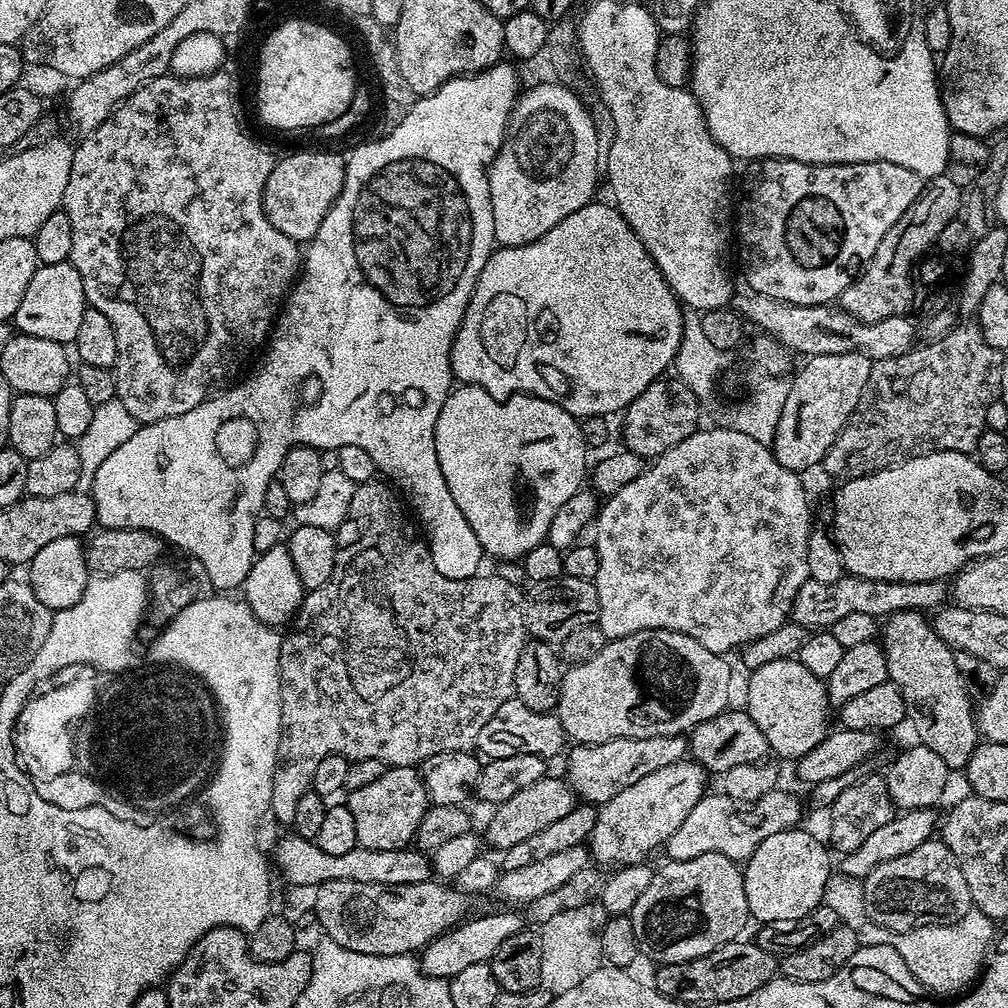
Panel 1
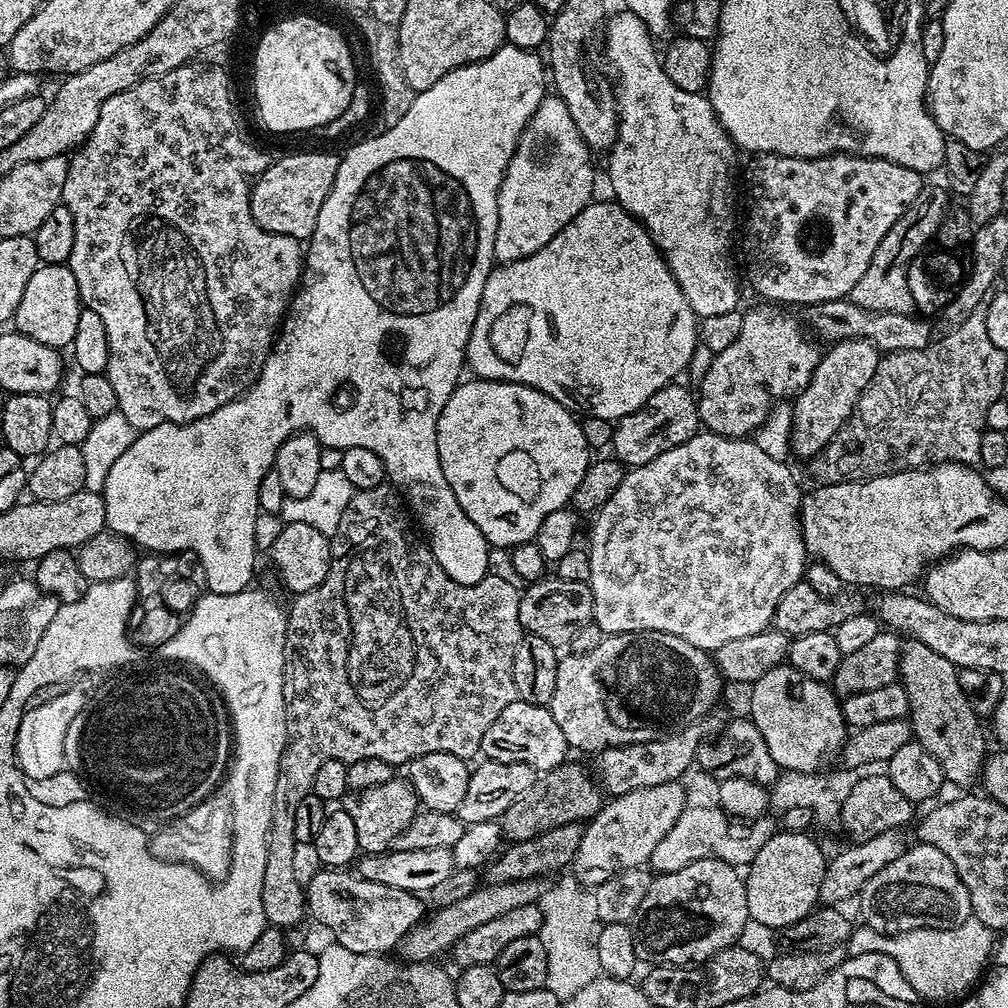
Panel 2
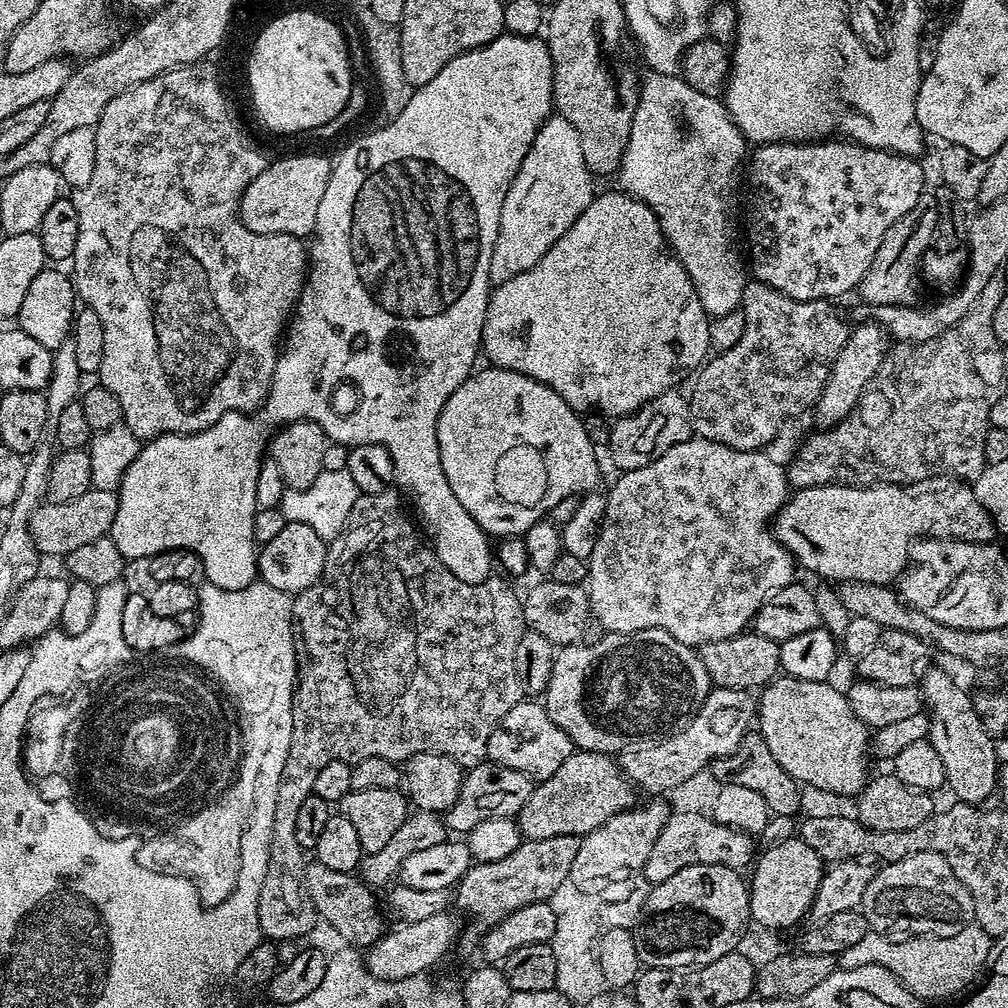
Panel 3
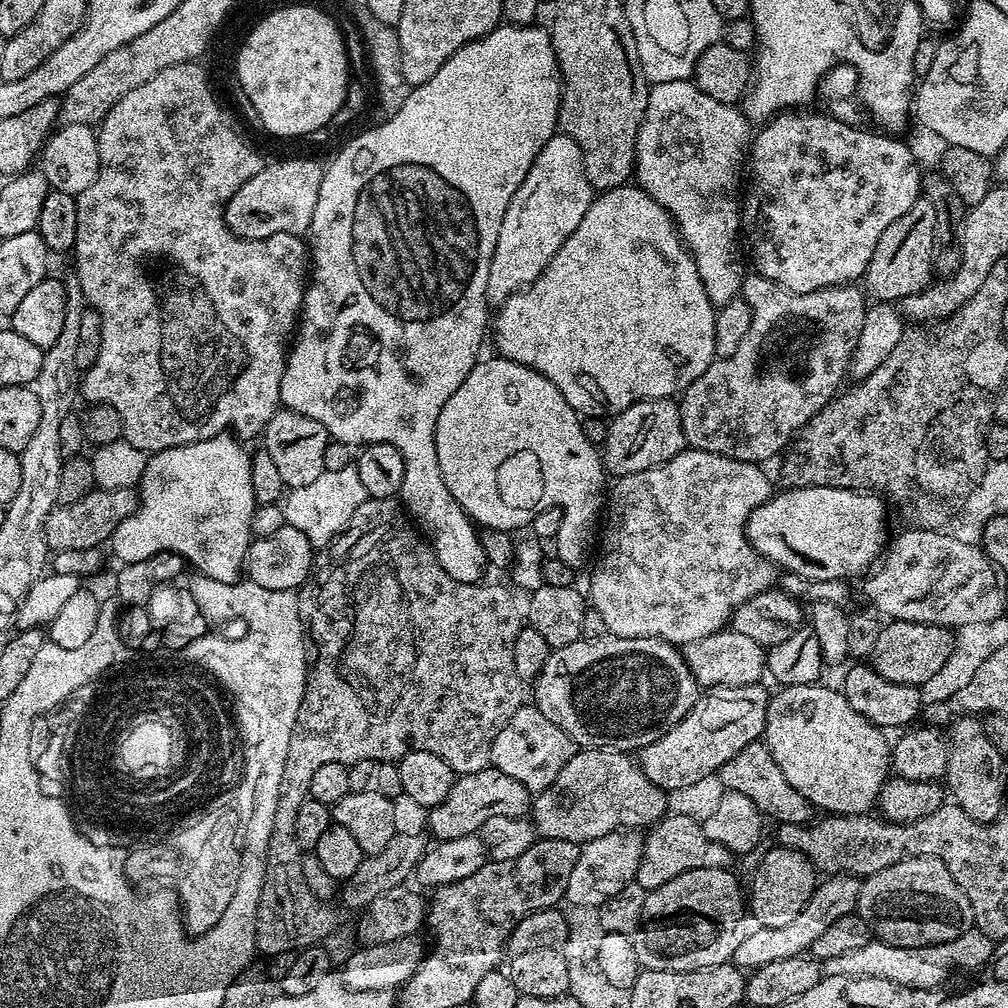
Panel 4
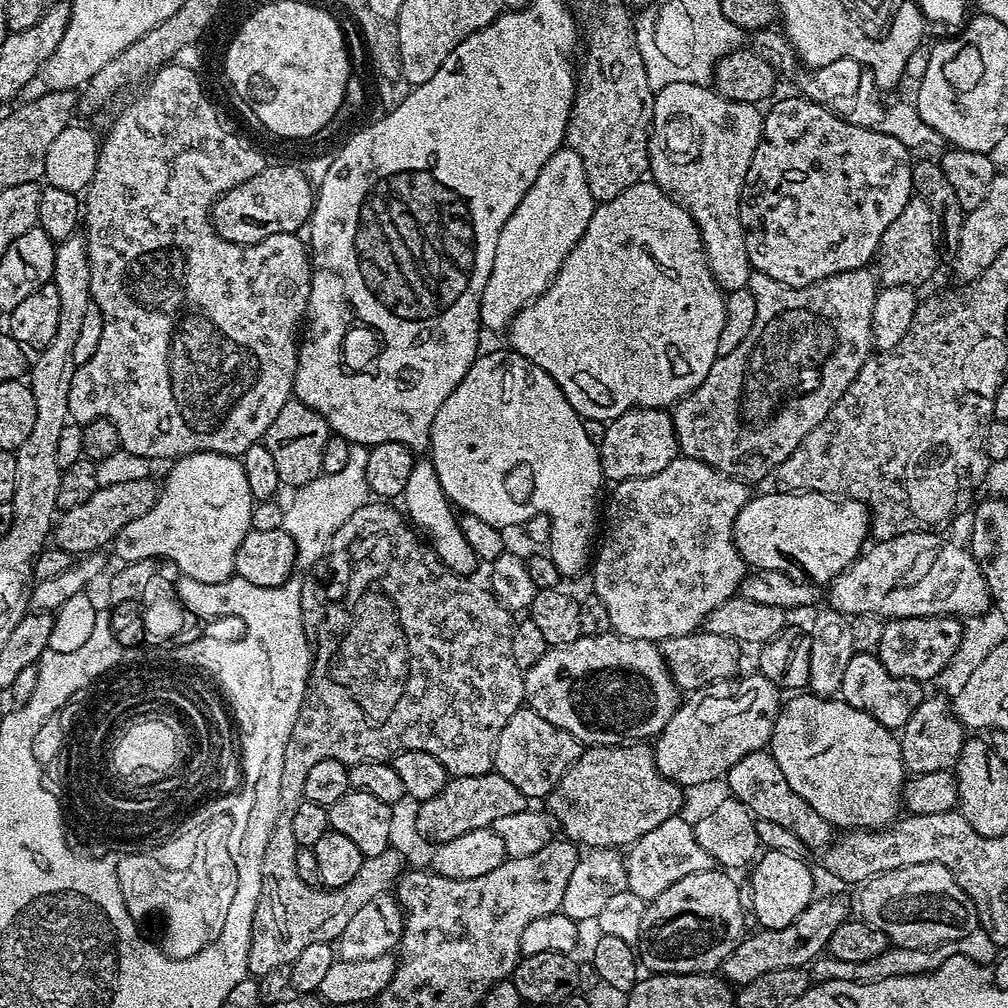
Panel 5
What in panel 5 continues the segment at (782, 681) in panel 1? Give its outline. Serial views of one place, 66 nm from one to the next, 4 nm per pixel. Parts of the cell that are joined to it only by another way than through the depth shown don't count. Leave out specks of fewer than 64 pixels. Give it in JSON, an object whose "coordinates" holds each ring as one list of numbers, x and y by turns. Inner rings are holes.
{"coordinates":[[808,690,789,696,792,697,781,703,770,741,772,757,786,782,790,782,795,792,806,798,833,829,887,828,897,819,896,811,901,811,906,779,897,733,870,718,870,714,854,710,854,706,842,699,818,696]]}

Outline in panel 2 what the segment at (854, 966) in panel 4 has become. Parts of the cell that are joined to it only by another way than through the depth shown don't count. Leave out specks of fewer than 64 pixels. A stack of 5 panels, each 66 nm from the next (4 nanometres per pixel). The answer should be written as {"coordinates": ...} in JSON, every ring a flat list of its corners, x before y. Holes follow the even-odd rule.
{"coordinates":[[975,918,953,928,919,928,900,932,897,936,867,926,856,926,848,939,846,952,848,956,886,954,886,958,893,960,898,970,902,970,906,982,910,982,921,1000,948,1000,951,996,963,997,981,979,994,955,994,932]]}

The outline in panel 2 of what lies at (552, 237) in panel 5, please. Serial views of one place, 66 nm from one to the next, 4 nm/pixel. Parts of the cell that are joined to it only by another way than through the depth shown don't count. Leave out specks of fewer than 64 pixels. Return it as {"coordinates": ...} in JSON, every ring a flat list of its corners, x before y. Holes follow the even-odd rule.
{"coordinates":[[545,95,516,144,498,190,498,230,494,238,494,254,500,264,509,264,542,250,554,234,562,231,586,205,593,203,592,183,596,180,596,172,592,169,592,159,594,153,578,132,566,102,562,102,558,95]]}

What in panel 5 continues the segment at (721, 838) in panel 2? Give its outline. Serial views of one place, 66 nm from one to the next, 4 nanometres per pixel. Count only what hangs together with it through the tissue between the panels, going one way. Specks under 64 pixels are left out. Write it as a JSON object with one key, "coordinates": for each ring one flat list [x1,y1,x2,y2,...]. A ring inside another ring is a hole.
{"coordinates":[[677,814,662,822,662,826,654,826,650,834,642,834,642,838,635,840,627,849,624,865,628,879,627,891,638,894,638,898,645,902,651,902,662,894,662,890,686,878,686,874,713,871,714,861,706,850,702,850,702,846,698,846,695,827]]}

